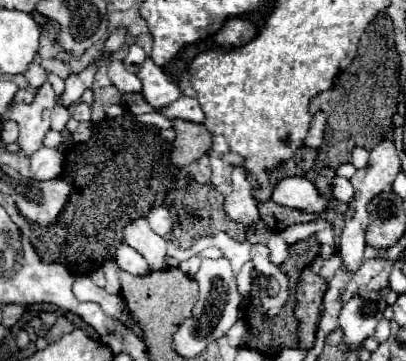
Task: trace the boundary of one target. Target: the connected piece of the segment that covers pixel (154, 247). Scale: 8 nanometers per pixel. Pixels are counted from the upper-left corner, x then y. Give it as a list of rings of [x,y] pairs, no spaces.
[[[141,217],[131,221],[123,231],[123,241],[135,251],[139,251],[153,271],[165,269],[163,259],[167,251],[167,241],[151,231],[151,227],[147,225],[147,219]]]

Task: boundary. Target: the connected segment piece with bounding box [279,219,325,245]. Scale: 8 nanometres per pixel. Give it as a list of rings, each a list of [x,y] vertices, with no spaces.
[[[317,219],[313,223],[301,223],[301,225],[295,223],[295,225],[289,225],[287,229],[279,231],[279,235],[285,239],[287,245],[293,245],[293,243],[297,243],[301,239],[307,239],[309,235],[313,235],[313,233],[317,233],[321,229],[325,229],[325,221]]]

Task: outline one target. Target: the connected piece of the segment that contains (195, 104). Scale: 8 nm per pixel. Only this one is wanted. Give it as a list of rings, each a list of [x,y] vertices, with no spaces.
[[[181,95],[177,101],[161,107],[159,113],[165,115],[167,119],[183,119],[183,121],[191,121],[191,123],[203,123],[203,119],[205,119],[205,115],[199,107],[199,101],[193,97],[185,97],[185,95]]]

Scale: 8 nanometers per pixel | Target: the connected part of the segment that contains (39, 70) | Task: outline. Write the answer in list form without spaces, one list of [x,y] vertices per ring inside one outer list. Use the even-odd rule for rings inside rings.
[[[31,63],[29,69],[27,69],[27,73],[25,73],[25,79],[29,81],[29,87],[33,87],[33,89],[41,87],[43,81],[45,81],[45,77],[47,77],[47,73],[45,73],[43,67],[37,65],[37,63]]]

